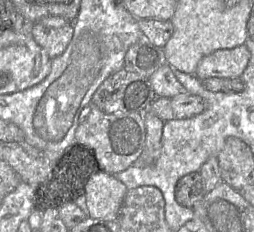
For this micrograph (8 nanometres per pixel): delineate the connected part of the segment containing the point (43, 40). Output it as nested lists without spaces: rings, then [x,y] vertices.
[[[43,18],[33,24],[31,37],[53,59],[61,55],[70,43],[74,29],[69,21]]]

